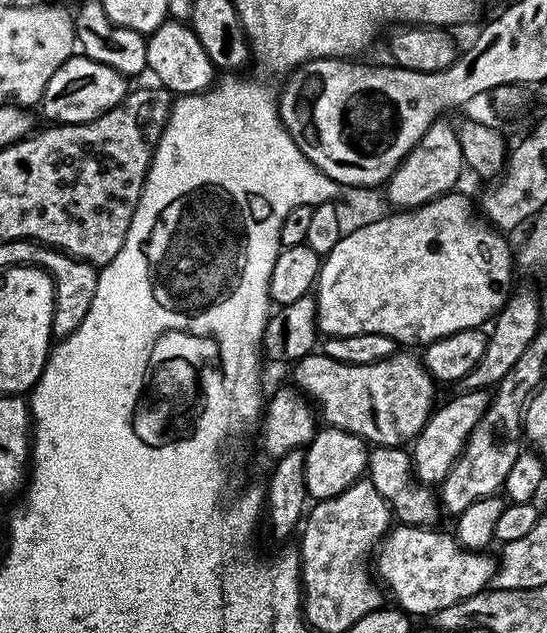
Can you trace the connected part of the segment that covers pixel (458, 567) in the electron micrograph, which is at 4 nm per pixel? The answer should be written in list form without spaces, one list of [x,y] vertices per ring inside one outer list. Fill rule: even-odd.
[[[397,524],[381,539],[375,551],[375,574],[380,585],[384,589],[386,586],[390,596],[409,614],[432,616],[443,608],[451,608],[451,604],[459,604],[459,600],[467,600],[471,596],[480,594],[492,583],[493,573],[497,571],[496,561],[492,557],[489,559],[488,553],[466,550],[457,543],[452,533],[440,534],[439,531],[440,529],[437,528]]]

